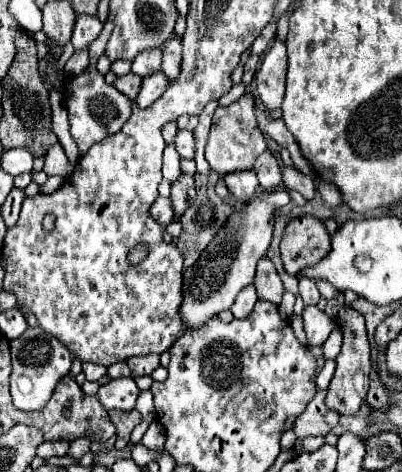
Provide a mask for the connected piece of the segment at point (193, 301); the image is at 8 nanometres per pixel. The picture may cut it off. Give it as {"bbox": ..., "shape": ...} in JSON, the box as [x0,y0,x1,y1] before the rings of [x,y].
{"bbox":[179,189,289,331],"shape":[[[277,189],[273,193],[263,193],[261,197],[255,197],[249,203],[235,205],[235,213],[227,221],[227,225],[215,235],[211,245],[197,259],[197,263],[193,263],[183,273],[183,301],[179,307],[179,317],[183,319],[185,331],[199,329],[207,323],[207,319],[231,309],[239,291],[253,283],[255,265],[261,257],[265,257],[271,243],[273,211],[287,203],[289,193],[285,189]]]}

